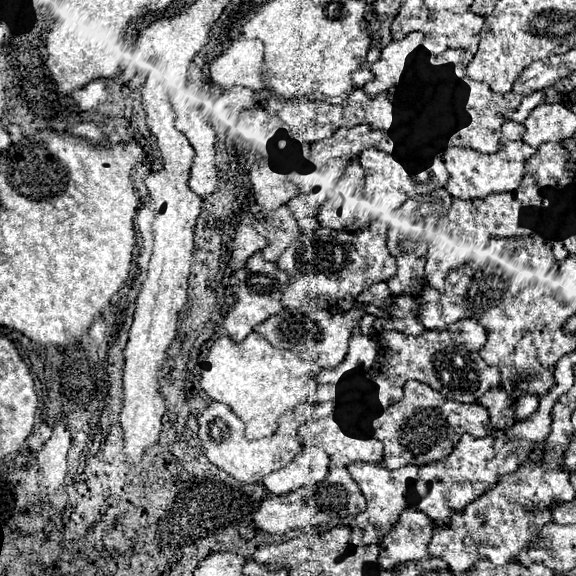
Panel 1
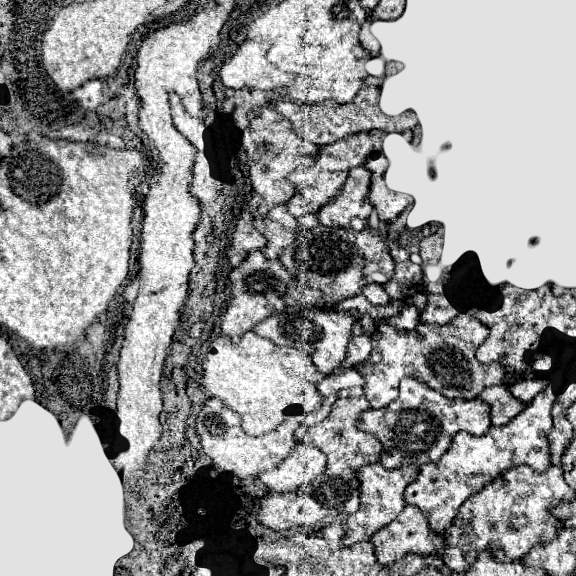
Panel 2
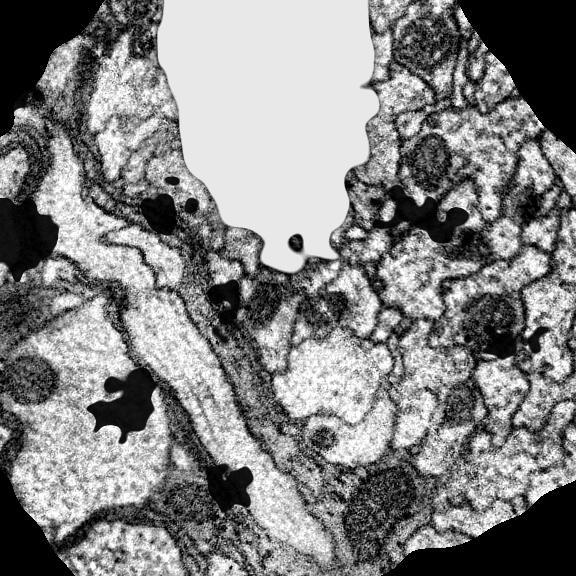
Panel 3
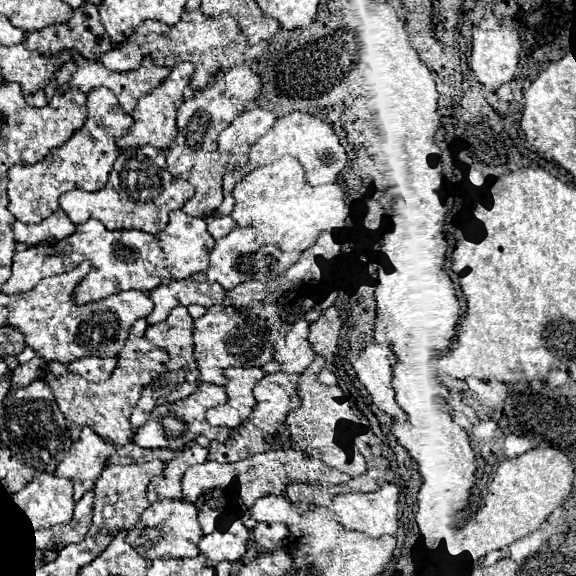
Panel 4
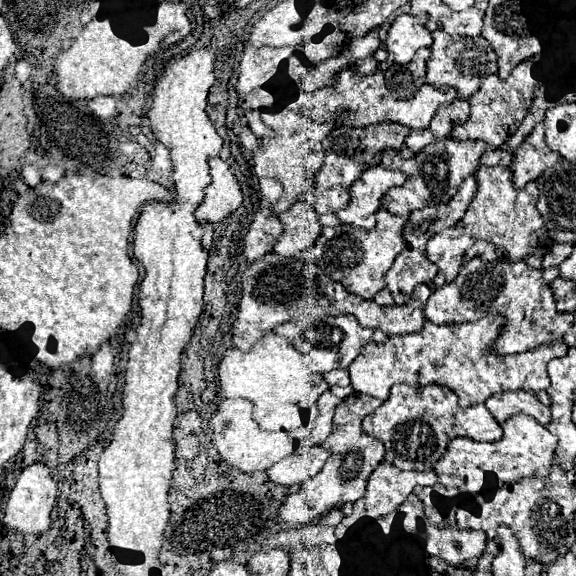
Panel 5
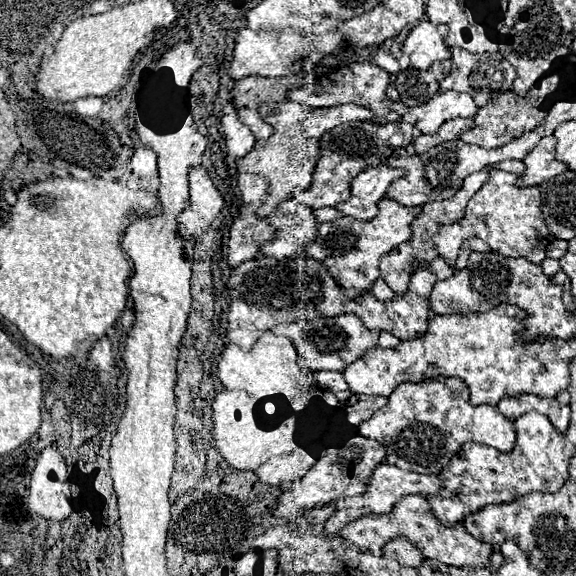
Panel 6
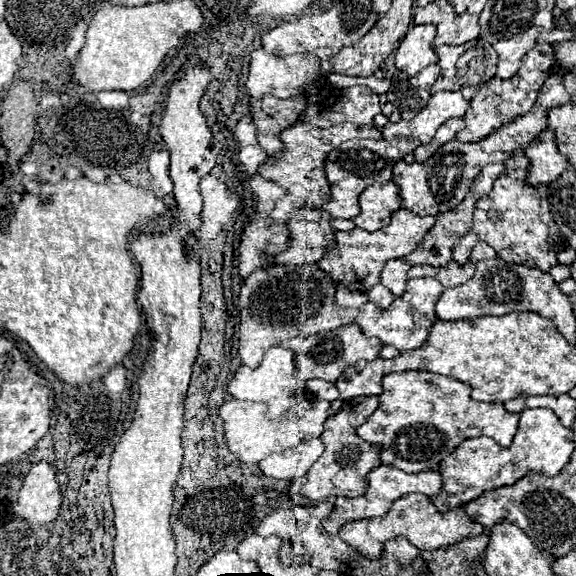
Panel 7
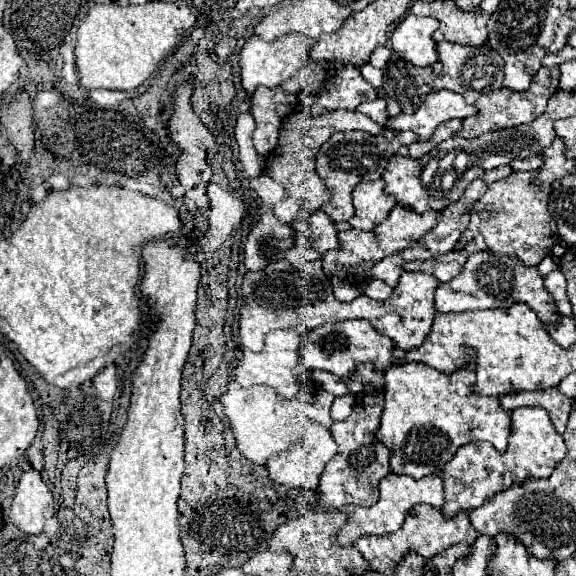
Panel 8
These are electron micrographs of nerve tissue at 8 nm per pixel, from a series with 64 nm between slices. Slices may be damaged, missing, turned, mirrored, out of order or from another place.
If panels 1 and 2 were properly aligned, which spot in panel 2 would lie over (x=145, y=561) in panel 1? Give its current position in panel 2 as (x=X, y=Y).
(x=140, y=558)

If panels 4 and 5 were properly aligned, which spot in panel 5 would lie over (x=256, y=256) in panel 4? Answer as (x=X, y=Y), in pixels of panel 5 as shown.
(x=313, y=341)

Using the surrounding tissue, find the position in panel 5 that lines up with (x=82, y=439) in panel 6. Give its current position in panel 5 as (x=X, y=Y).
(x=69, y=457)

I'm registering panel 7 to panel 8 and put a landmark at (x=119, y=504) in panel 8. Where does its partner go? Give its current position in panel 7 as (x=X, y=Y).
(x=121, y=496)

